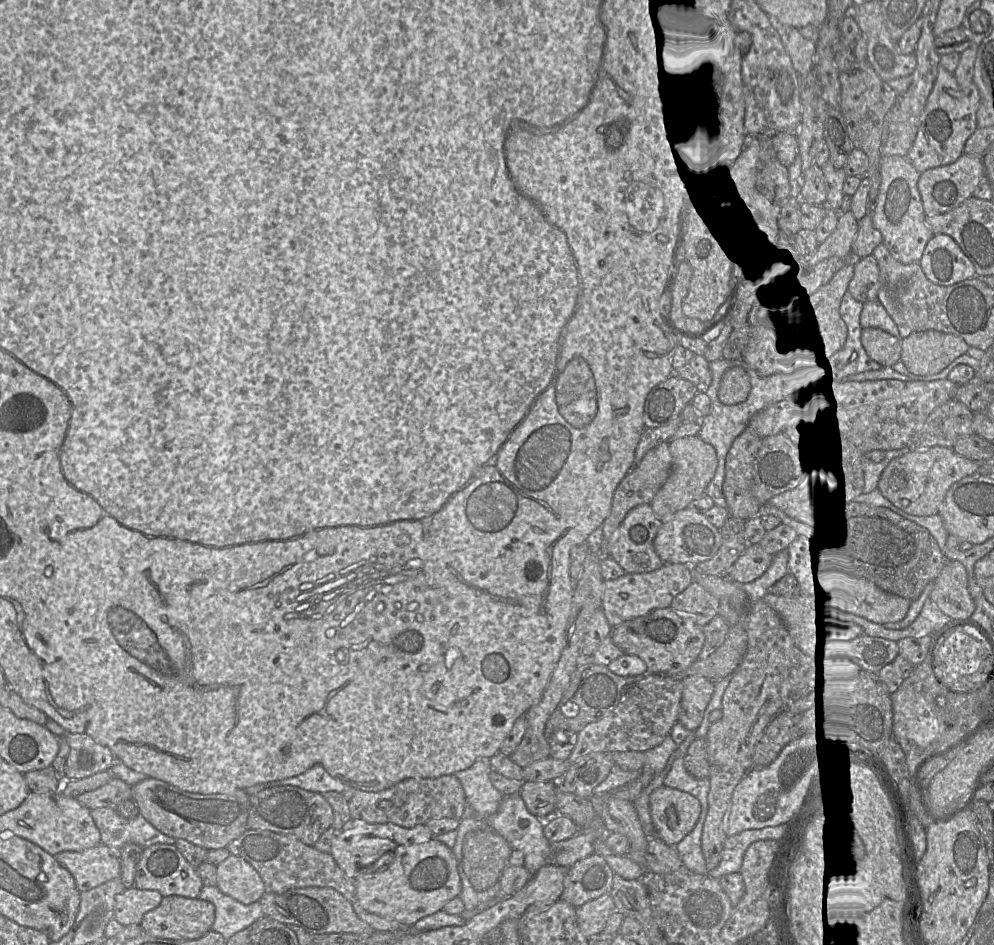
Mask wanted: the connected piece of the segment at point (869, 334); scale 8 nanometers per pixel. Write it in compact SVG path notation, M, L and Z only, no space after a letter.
M861 327L858 340L862 354L882 366L900 360L899 337L875 327Z

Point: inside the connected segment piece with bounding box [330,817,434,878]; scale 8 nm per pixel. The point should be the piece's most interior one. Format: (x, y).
(359, 845)

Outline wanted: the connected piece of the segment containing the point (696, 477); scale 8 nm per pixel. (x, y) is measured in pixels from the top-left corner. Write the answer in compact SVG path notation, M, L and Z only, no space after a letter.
M698 435L670 439L672 455L671 473L651 502L656 516L662 521L676 512L690 507L690 503L706 494L706 489L715 477L719 466L718 452L715 447L703 441Z

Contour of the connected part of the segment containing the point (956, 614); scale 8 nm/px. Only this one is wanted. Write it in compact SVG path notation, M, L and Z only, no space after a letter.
M956 560L947 561L933 585L929 599L951 620L969 622L975 604L969 593L968 575L963 564Z

